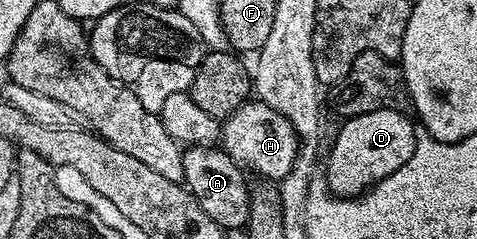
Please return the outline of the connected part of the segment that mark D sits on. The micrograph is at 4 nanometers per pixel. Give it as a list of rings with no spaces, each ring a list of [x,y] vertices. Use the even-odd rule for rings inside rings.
[[[370,110],[370,114],[347,117],[341,124],[344,125],[341,126],[340,133],[337,134],[336,141],[333,142],[332,149],[328,152],[326,179],[331,195],[355,198],[367,192],[382,178],[394,174],[398,166],[406,166],[406,162],[410,162],[410,154],[414,154],[418,128],[411,115],[398,110]]]

